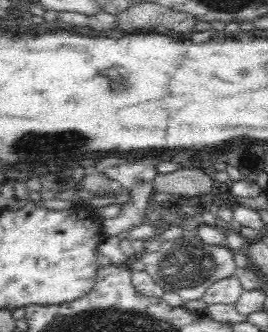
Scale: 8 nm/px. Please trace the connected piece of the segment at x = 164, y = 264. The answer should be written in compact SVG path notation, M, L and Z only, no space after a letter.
M191 227L184 229L184 235L180 239L165 241L157 251L142 253L137 257L145 264L145 273L161 286L165 293L176 293L184 302L201 299L209 285L234 276L236 269L233 252L229 247L202 243L195 237Z

